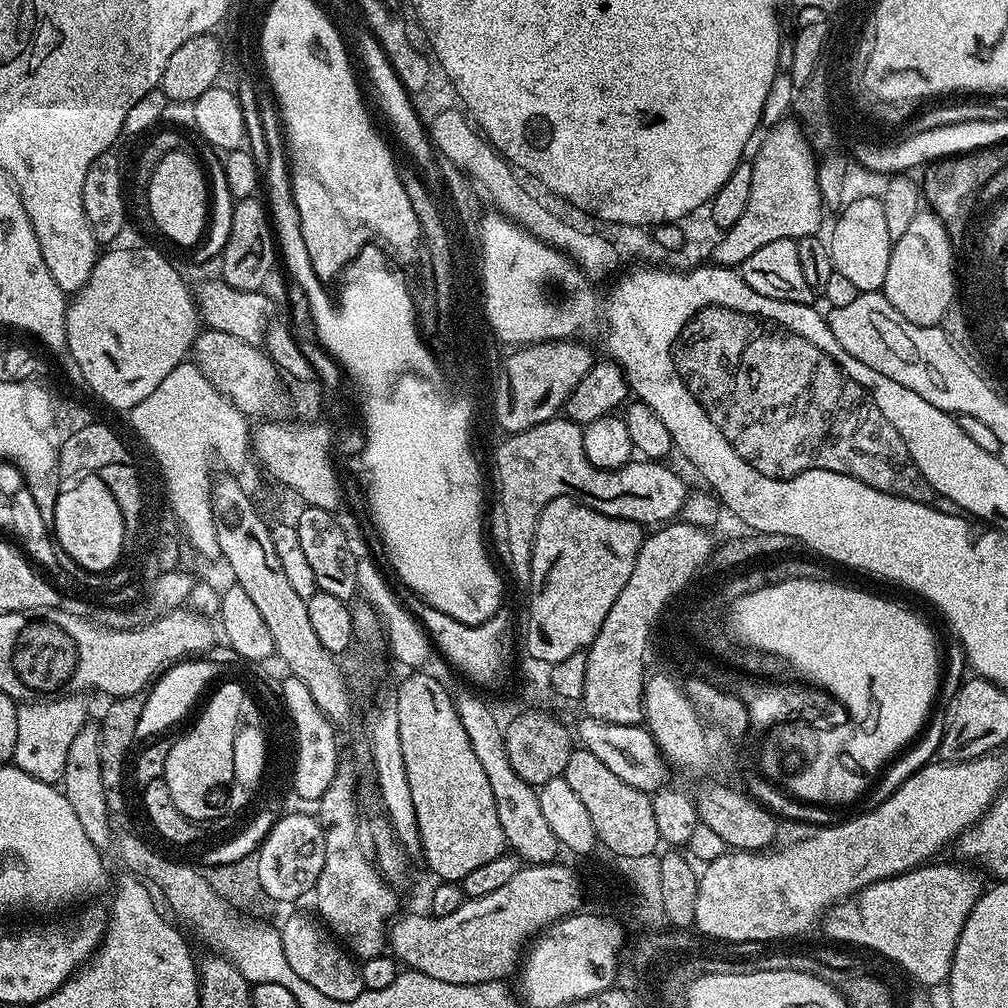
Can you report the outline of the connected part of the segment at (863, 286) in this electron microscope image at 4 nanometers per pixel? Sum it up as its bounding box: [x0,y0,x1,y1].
[830,195,894,293]

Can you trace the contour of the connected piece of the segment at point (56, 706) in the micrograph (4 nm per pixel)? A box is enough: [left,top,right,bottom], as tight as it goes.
[12,696,88,784]

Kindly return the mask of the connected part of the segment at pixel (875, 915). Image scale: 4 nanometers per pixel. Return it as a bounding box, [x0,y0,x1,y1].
[822,862,982,985]

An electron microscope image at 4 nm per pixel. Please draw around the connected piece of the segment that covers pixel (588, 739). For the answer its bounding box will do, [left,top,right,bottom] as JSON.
[574,715,668,794]

